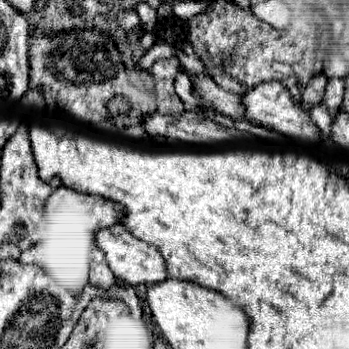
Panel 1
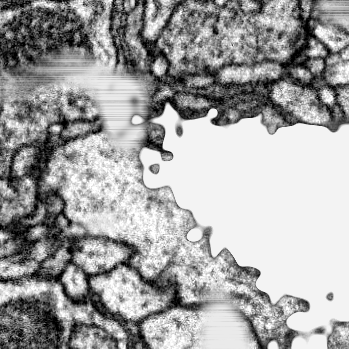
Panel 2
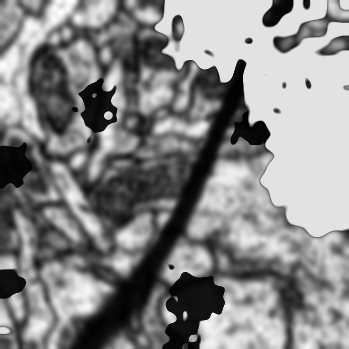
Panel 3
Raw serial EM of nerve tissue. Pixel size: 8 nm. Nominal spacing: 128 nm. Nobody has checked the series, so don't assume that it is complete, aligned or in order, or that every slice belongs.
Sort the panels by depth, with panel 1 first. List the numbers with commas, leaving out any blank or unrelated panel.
1, 2, 3

